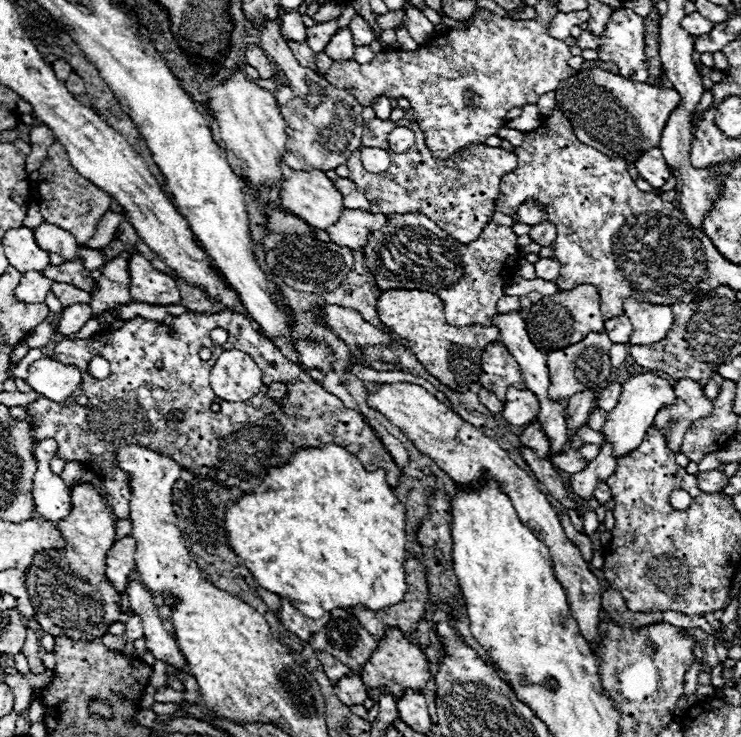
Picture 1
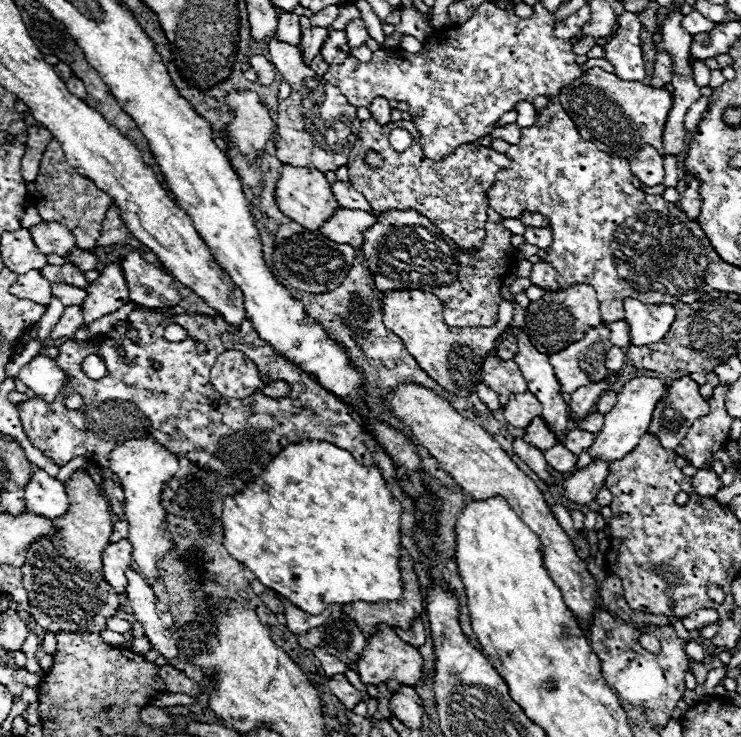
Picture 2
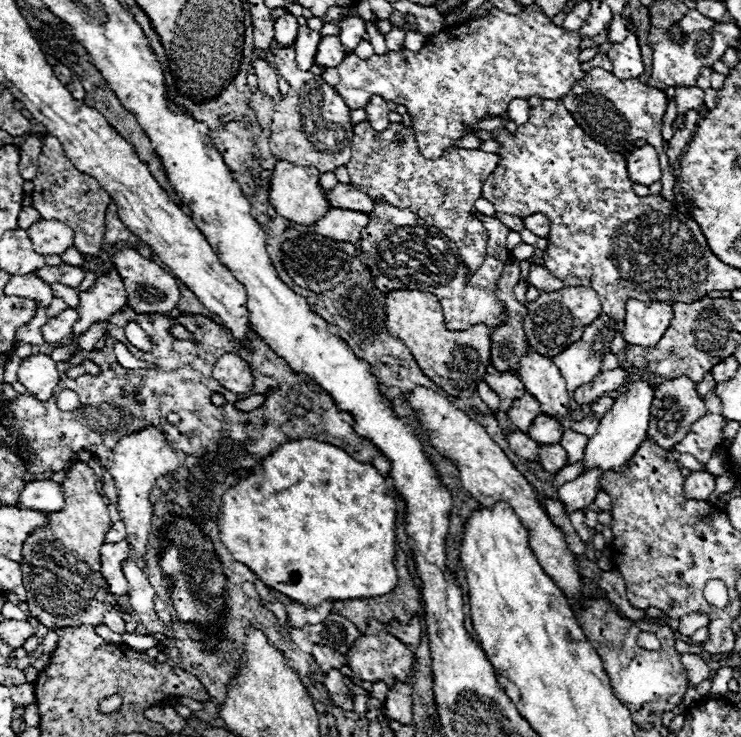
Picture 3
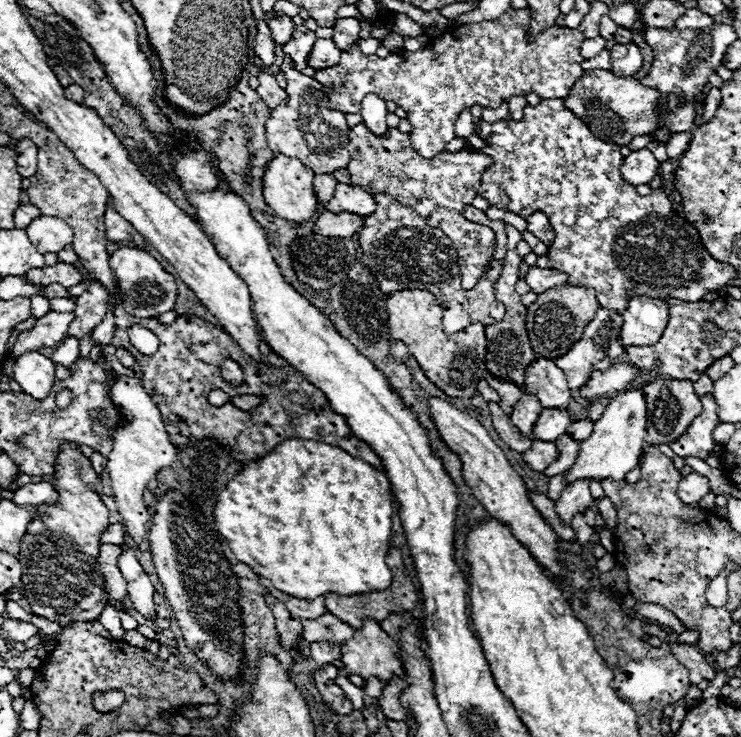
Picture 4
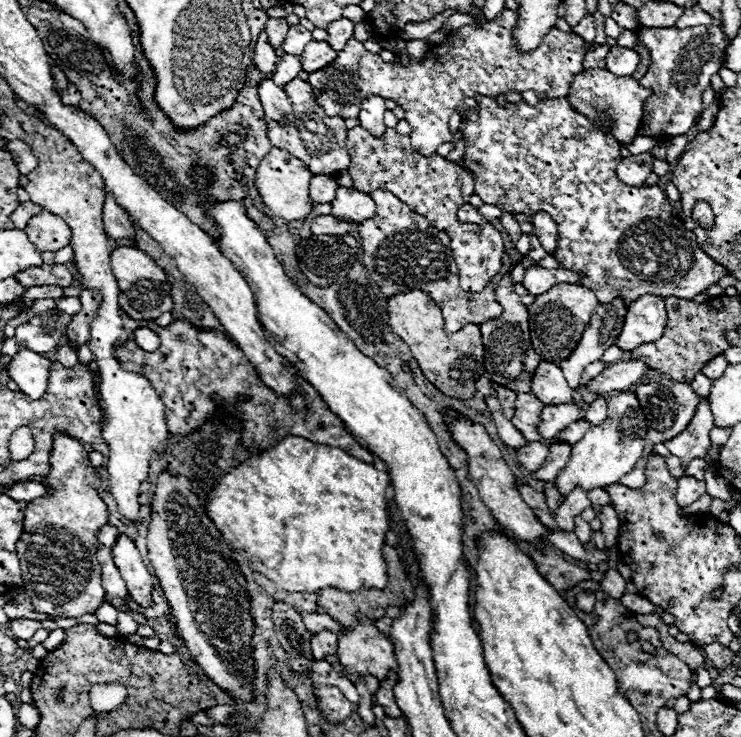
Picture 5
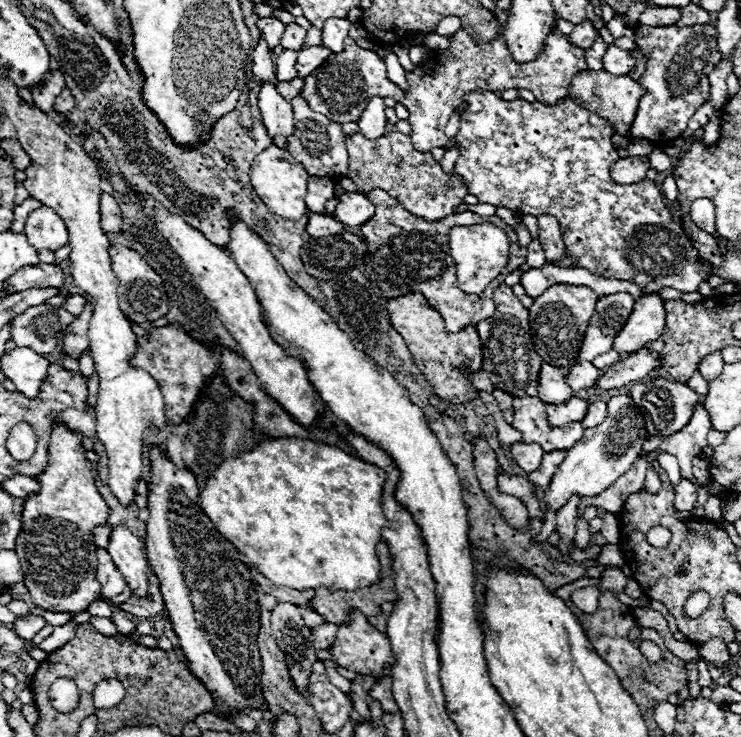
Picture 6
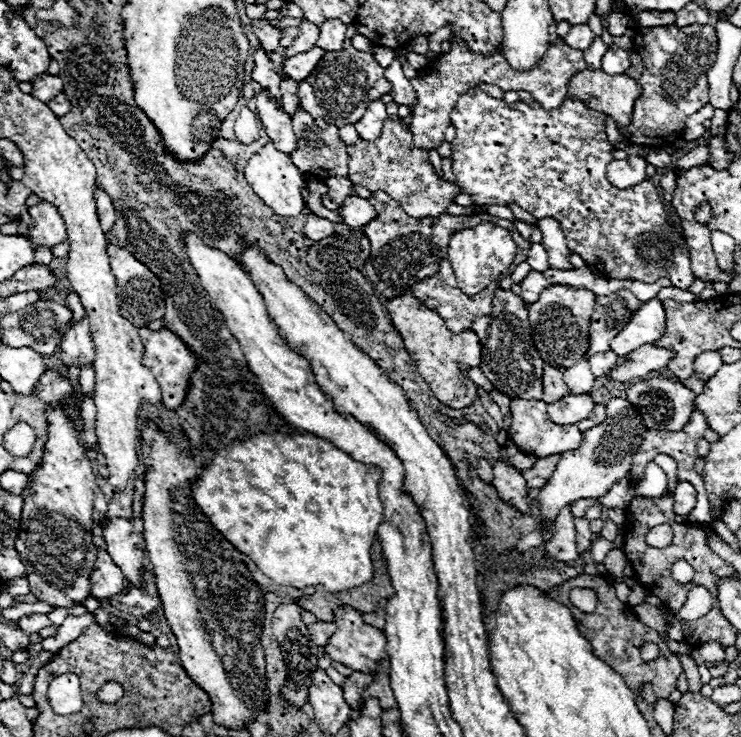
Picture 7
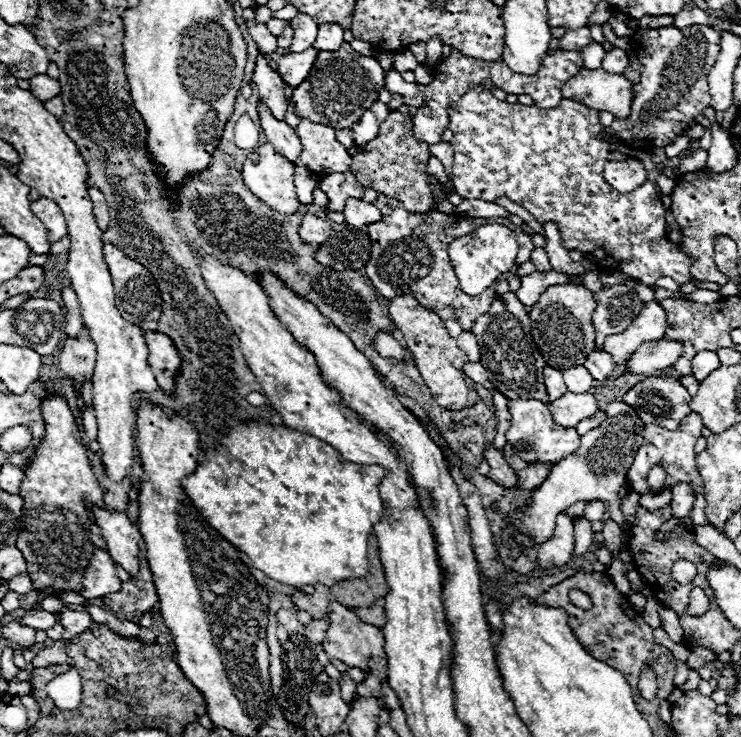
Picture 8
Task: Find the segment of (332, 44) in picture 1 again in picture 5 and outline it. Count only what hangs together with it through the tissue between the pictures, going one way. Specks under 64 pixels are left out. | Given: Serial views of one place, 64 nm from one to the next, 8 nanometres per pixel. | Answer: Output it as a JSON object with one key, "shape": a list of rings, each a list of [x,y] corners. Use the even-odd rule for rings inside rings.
{"shape":[[[312,40],[306,46],[300,62],[302,62],[302,70],[316,72],[316,68],[324,68],[334,58],[336,58],[336,52],[326,40]]]}

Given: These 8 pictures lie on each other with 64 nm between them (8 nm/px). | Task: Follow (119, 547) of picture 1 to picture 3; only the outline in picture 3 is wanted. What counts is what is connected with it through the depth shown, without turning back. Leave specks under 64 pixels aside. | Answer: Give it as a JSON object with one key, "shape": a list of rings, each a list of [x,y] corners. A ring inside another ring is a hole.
{"shape":[[[126,540],[116,542],[116,544],[104,544],[100,548],[100,558],[102,558],[102,576],[110,586],[112,594],[126,594],[128,592],[128,582],[122,572],[122,562],[130,558],[130,544]]]}

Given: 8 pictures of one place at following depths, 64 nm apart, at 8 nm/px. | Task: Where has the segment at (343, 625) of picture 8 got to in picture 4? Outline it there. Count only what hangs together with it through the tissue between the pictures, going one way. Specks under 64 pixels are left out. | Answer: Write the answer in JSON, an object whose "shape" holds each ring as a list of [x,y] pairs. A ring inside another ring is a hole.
{"shape":[[[364,618],[364,626],[360,630],[356,630],[354,638],[344,642],[342,662],[348,670],[348,674],[358,674],[362,678],[376,676],[382,682],[388,682],[392,676],[400,676],[400,678],[404,676],[404,660],[400,654],[400,646],[372,618]]]}

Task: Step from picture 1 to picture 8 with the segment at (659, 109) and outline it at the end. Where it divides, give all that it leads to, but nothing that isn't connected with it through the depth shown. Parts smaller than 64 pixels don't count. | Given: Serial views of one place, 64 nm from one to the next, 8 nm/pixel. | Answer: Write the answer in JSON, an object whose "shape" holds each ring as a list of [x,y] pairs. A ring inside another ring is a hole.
{"shape":[[[582,68],[568,84],[564,84],[564,98],[582,102],[588,108],[604,110],[624,120],[630,114],[634,100],[632,82],[624,74],[608,74],[606,70]]]}

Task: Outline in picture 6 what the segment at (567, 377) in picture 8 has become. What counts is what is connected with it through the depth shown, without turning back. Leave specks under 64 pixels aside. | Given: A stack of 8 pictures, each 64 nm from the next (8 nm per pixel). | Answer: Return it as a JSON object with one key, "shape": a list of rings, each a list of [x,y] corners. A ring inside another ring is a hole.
{"shape":[[[582,362],[572,370],[572,376],[566,378],[566,382],[570,384],[570,388],[574,392],[578,392],[578,390],[586,390],[586,388],[594,386],[598,376],[600,376],[600,370],[594,368],[592,362]]]}

